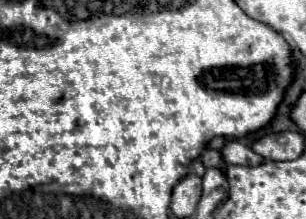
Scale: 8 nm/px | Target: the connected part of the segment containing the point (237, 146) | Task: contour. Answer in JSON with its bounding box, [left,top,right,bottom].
[220,139,264,165]

